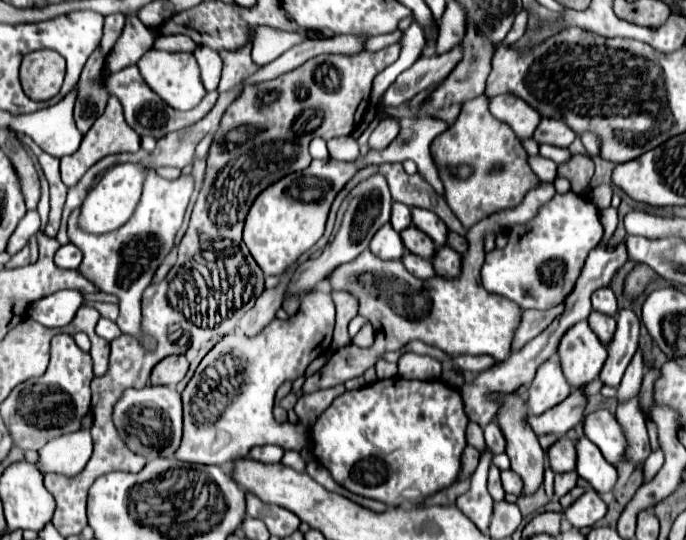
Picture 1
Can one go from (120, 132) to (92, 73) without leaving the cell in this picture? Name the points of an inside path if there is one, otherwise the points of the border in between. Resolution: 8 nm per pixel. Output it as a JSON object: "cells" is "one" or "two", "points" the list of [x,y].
{"cells":"two","points":[[84,136],[89,132],[93,123],[105,112],[108,100],[114,97],[118,99],[118,102],[121,102],[127,125],[141,137]]}

